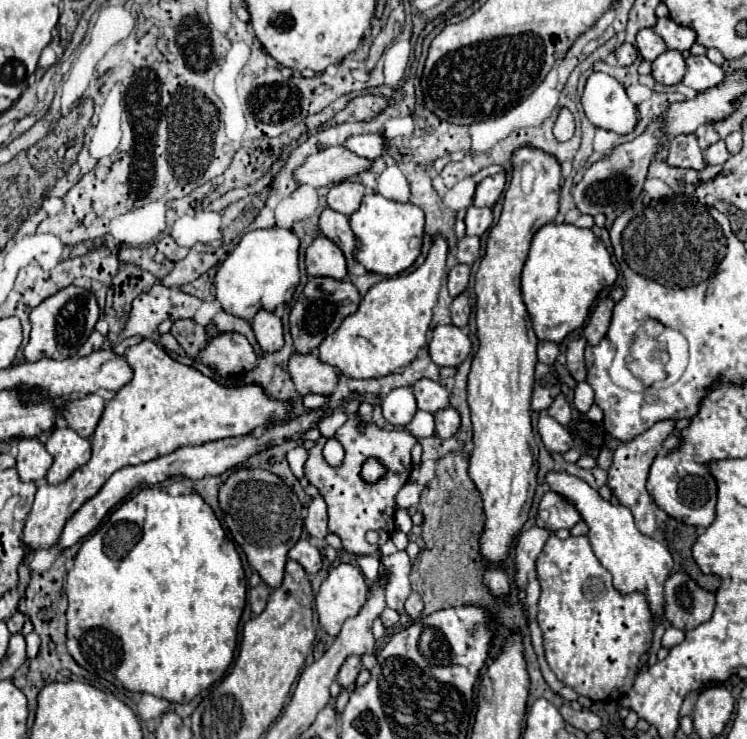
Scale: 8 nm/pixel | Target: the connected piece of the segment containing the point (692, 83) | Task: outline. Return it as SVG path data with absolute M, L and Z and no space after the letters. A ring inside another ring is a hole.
M690 55L686 59L686 75L684 75L682 83L696 91L704 91L704 89L710 89L710 87L718 85L720 81L724 81L724 77L726 77L726 73L722 71L722 67L714 65L706 55L700 55L700 57Z

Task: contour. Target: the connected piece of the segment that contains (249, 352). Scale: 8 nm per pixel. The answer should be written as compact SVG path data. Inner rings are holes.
M218 333L200 351L200 361L214 367L220 375L232 375L244 371L250 361L256 361L256 355L242 333Z

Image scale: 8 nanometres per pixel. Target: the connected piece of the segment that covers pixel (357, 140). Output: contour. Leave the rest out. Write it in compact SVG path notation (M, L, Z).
M356 135L356 137L348 137L348 141L344 141L344 147L352 153L356 153L358 157L364 159L376 159L382 155L384 147L384 139L382 135Z

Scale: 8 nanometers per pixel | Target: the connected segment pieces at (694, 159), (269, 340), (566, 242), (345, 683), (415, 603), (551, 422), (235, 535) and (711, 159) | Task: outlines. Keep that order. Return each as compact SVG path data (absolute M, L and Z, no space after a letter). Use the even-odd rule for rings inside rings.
M678 135L670 141L670 155L666 161L670 167L688 167L688 169L704 169L704 157L698 147L696 135Z
M260 309L260 313L256 313L256 317L252 319L252 331L254 331L256 341L262 347L262 351L272 353L284 345L282 323L274 313L270 313L266 309Z
M548 223L540 227L532 239L528 259L524 263L522 271L522 297L528 307L528 313L532 317L532 327L538 339L560 343L564 337L568 337L574 329L582 327L598 293L604 287L612 287L616 281L616 267L612 265L612 257L606 249L606 245L590 231L580 229L570 223Z
M352 655L352 657L348 657L348 659L344 661L344 665L340 667L336 681L338 681L344 689L350 689L350 685L354 685L354 681L356 681L360 669L362 669L362 667L360 667L360 657Z
M412 591L412 593L408 595L408 599L406 599L406 613L408 613L412 619L418 619L420 613L422 613L422 607L424 607L422 597L420 597L416 591Z
M540 415L538 433L550 453L566 453L572 447L572 437L566 427L562 427L550 415Z
M236 469L220 487L218 501L232 539L246 553L248 563L260 573L262 581L276 589L284 577L288 551L302 533L302 505L296 493L264 469Z
M718 141L718 143L714 143L714 145L710 145L710 147L706 149L706 163L708 163L708 165L724 163L728 157L730 157L730 153L728 153L724 141Z

